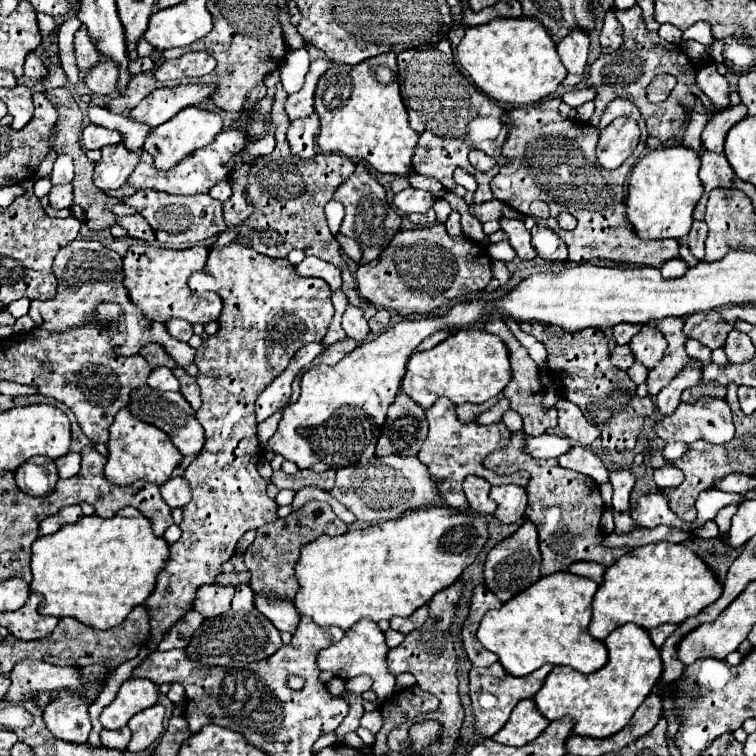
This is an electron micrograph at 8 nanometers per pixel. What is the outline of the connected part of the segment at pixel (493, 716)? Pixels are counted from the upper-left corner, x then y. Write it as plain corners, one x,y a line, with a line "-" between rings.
494,663
484,669
476,669
476,667
470,669
470,699
476,715
476,729
484,737
492,737
496,731
500,731
508,723
516,703
522,699
534,697
544,685
544,679
550,671
552,671
552,665
542,665
528,677
512,677
510,673
504,673
504,669
500,669
500,663

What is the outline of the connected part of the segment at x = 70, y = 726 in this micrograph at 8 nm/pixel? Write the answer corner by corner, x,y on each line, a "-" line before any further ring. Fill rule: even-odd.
90,665
90,667
80,669
80,677
84,681
84,689
80,689
80,693
76,693
76,689
60,689
60,693
54,697
54,701
48,703
44,709
44,721
46,721
46,727
50,729
50,733
54,737
58,737
62,741
70,741
70,743
86,743
88,741
88,735
92,731
88,707
90,707
90,703
96,701
98,693
106,687
108,673
104,667
-
94,685
100,685
100,689
96,689

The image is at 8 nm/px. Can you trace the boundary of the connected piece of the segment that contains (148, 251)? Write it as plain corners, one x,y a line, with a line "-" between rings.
130,245
126,257
124,257
124,287
128,291
128,299
132,299
138,309
142,309
144,317
150,321
166,323
172,317
186,319
188,323
210,323
218,321
222,311
222,299
208,291
202,295
196,295
188,289
188,277
194,271
204,269
208,257
206,247
192,247
192,249
162,249
152,245

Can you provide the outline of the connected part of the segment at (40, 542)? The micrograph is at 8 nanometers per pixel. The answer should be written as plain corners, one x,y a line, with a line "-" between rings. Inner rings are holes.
126,507
112,519
102,519
98,515
82,517
74,525
64,525
60,531
52,535
38,537
32,545
32,585
30,589
44,595
44,601
40,605
42,615
54,615
54,617
74,617
84,625
90,625
94,629
112,629
120,625
126,615
142,605
146,597
156,587
156,575
160,569
164,569
168,561
170,547
162,537
156,537
152,533
150,521
136,509

